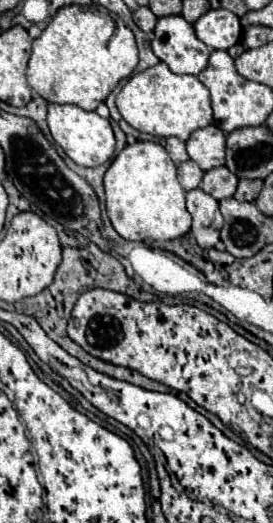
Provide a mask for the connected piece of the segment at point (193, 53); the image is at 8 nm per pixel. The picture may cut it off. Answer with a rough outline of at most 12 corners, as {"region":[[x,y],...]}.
{"region":[[183,16],[157,20],[155,56],[175,74],[199,74],[211,50]]}

